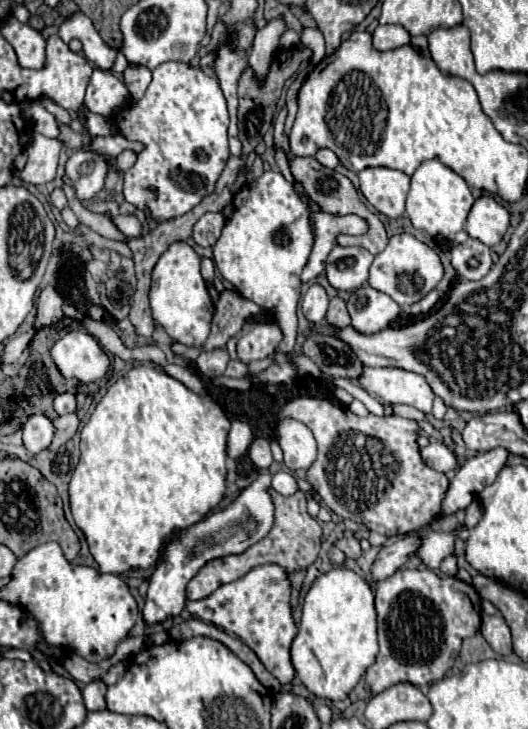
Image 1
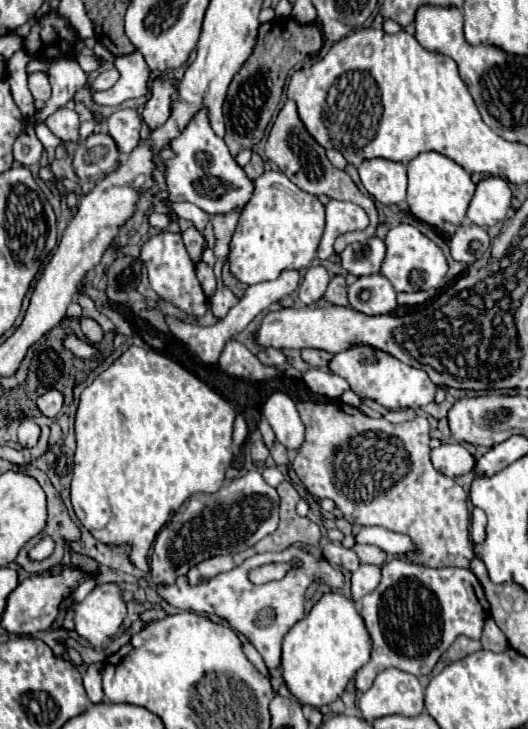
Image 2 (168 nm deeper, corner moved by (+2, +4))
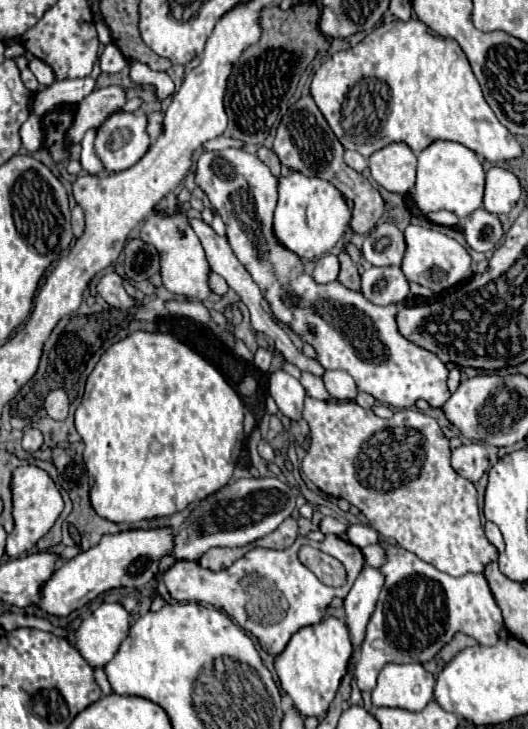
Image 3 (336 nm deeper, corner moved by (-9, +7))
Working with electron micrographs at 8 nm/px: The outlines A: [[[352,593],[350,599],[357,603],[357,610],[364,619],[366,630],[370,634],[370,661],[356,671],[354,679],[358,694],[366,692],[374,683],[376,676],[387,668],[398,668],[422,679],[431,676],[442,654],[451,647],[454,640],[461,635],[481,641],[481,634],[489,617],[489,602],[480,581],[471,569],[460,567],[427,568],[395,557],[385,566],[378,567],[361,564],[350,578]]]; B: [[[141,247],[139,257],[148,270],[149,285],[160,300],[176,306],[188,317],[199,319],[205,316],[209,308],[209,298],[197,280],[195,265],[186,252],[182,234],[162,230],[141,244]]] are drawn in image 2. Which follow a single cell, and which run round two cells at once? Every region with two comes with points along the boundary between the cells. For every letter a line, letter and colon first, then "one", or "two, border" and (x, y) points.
A: two, border (381, 567), (379, 582), (372, 591), (364, 594), (356, 602)
B: one

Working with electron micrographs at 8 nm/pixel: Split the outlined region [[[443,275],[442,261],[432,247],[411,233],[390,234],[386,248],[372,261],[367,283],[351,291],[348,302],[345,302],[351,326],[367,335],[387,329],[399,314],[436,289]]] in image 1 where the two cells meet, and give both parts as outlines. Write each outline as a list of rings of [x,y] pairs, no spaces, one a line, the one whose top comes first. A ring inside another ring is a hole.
[[[401,231],[401,234],[396,236],[390,234],[386,248],[375,255],[369,269],[367,283],[375,290],[388,294],[404,311],[418,300],[422,300],[431,290],[436,289],[443,275],[442,261],[435,250],[411,233]]]
[[[368,283],[362,284],[358,290],[351,291],[350,298],[345,303],[351,318],[351,326],[358,332],[367,335],[387,329],[390,323],[403,312],[401,306],[398,306],[388,294],[375,290]]]

